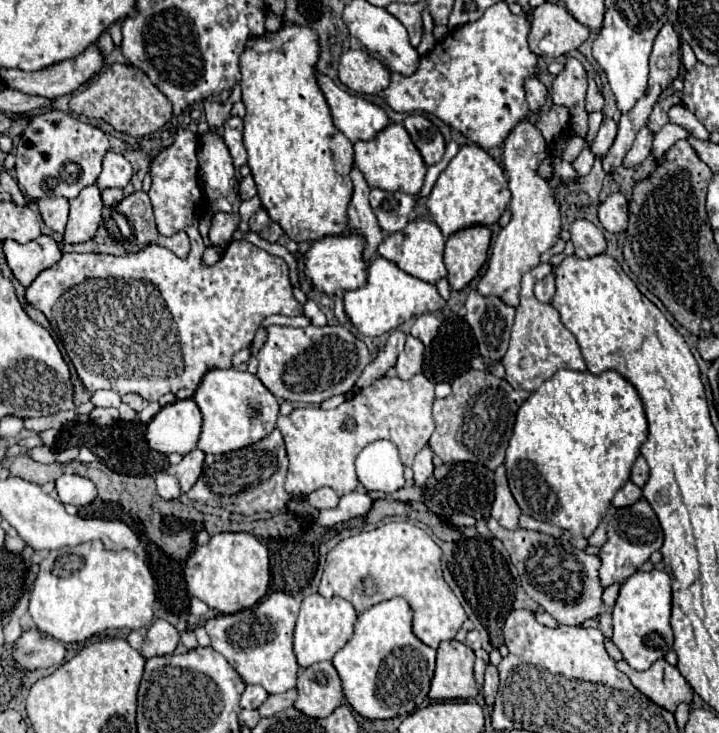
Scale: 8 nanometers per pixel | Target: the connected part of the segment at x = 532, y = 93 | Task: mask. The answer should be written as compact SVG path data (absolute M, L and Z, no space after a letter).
M531 78L531 80L525 82L525 92L527 92L529 108L531 108L529 120L531 120L531 122L537 122L537 114L539 114L541 106L545 104L545 98L547 98L547 88L545 88L539 80Z

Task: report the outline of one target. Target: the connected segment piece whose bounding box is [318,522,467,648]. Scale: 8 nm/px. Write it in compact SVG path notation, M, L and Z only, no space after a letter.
M389 522L375 530L341 540L327 554L318 593L325 598L345 598L357 612L363 612L383 600L403 596L415 612L415 636L427 646L437 648L439 642L453 640L457 630L467 620L461 602L443 580L441 554L441 548L425 530L409 522Z

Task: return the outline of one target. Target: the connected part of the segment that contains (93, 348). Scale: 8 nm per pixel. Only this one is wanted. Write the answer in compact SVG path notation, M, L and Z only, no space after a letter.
M181 130L175 134L173 144L153 160L149 170L153 182L147 194L151 198L157 230L163 236L173 236L181 230L187 232L191 238L191 254L185 260L155 244L149 244L143 252L127 256L63 254L63 258L55 266L43 270L25 292L27 304L47 316L49 324L61 338L79 380L89 392L113 390L121 396L135 392L153 402L167 392L175 394L181 388L195 390L207 370L231 368L233 354L251 346L257 328L267 316L303 314L303 306L293 296L289 268L283 258L259 250L247 240L233 240L219 262L213 266L203 264L205 244L195 214L195 206L201 206L203 200L197 178L197 146L199 136L191 130Z

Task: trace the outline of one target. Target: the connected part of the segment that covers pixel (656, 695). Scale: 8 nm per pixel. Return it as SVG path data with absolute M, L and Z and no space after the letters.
M619 660L617 668L629 676L639 692L643 692L651 702L665 708L667 712L675 712L681 702L691 704L693 700L693 688L667 660L657 660L647 672L633 670L625 660Z

